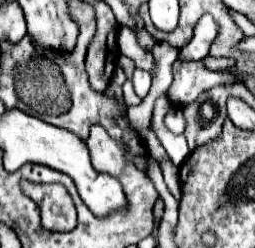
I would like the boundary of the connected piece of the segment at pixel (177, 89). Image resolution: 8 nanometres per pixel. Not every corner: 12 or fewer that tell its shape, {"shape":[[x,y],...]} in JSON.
{"shape":[[201,61],[175,63],[169,99],[183,107],[203,91],[237,81]]}

